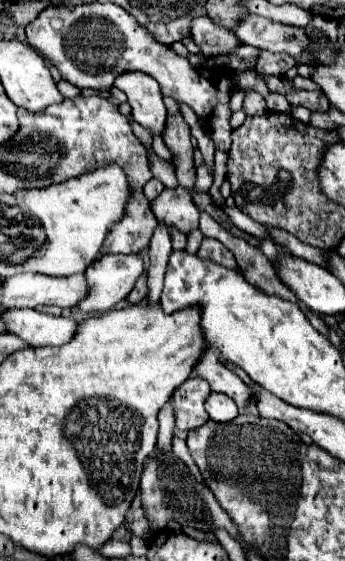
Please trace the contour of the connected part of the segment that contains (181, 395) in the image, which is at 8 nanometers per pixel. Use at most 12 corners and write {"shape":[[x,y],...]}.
{"shape":[[189,376],[171,396],[179,432],[209,420],[209,384]]}

